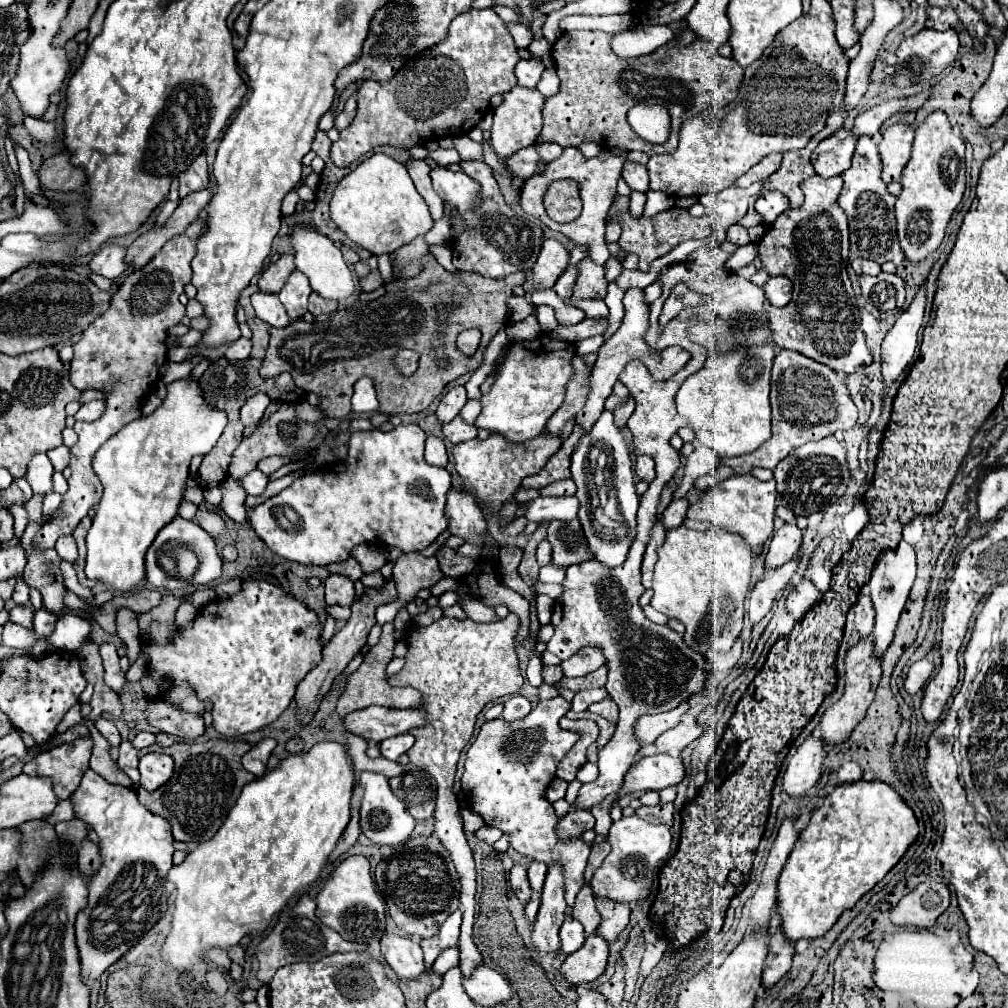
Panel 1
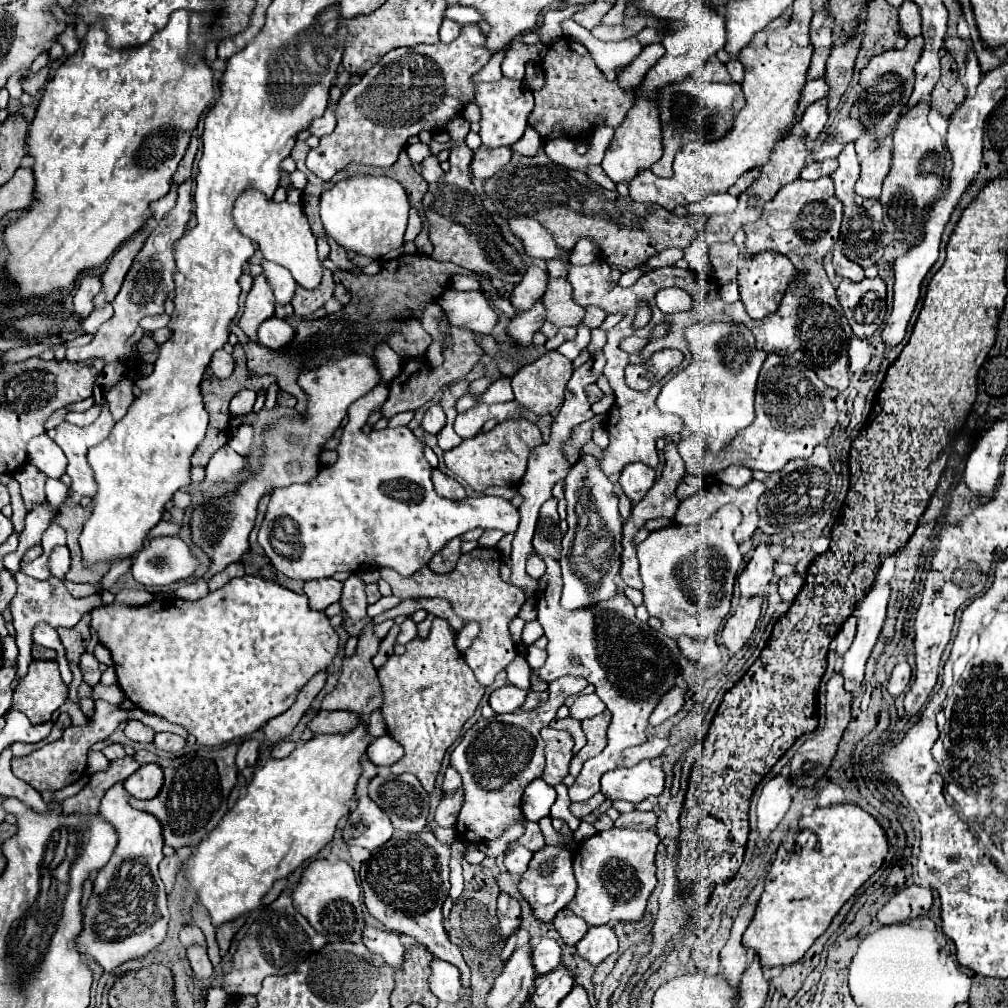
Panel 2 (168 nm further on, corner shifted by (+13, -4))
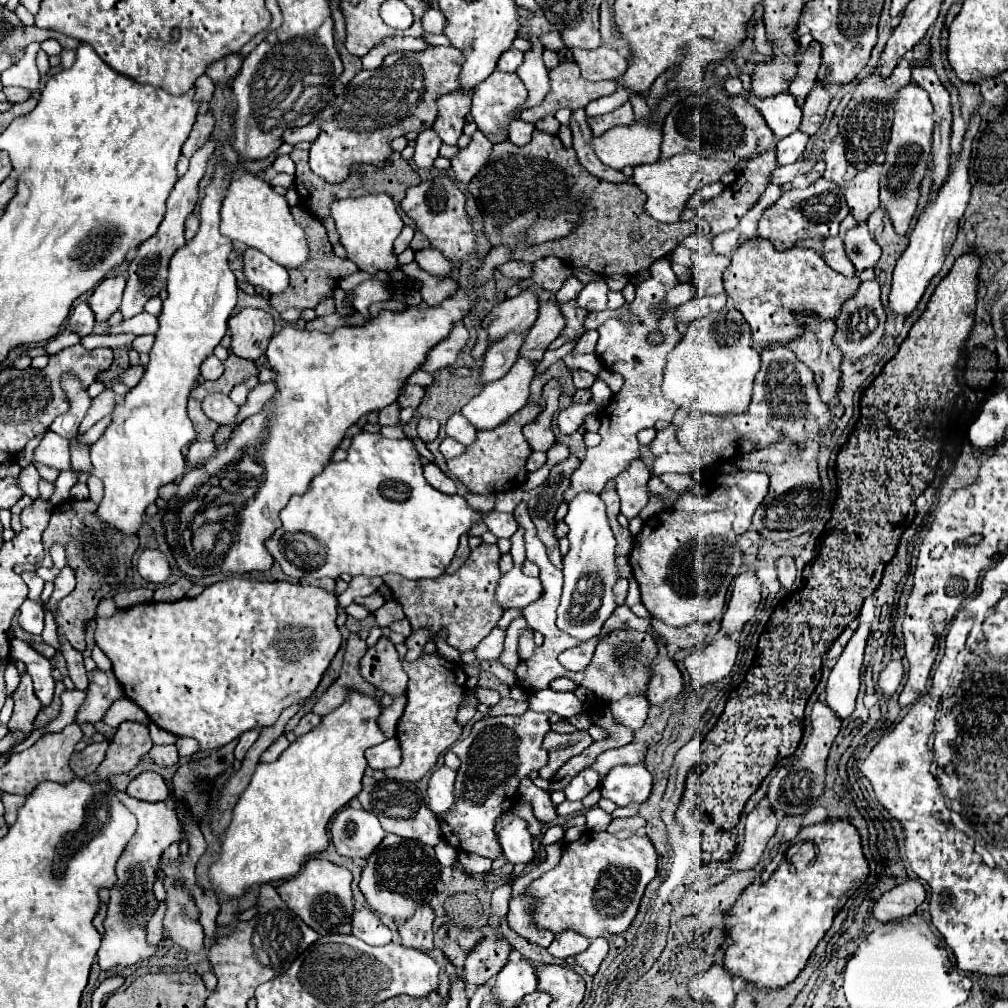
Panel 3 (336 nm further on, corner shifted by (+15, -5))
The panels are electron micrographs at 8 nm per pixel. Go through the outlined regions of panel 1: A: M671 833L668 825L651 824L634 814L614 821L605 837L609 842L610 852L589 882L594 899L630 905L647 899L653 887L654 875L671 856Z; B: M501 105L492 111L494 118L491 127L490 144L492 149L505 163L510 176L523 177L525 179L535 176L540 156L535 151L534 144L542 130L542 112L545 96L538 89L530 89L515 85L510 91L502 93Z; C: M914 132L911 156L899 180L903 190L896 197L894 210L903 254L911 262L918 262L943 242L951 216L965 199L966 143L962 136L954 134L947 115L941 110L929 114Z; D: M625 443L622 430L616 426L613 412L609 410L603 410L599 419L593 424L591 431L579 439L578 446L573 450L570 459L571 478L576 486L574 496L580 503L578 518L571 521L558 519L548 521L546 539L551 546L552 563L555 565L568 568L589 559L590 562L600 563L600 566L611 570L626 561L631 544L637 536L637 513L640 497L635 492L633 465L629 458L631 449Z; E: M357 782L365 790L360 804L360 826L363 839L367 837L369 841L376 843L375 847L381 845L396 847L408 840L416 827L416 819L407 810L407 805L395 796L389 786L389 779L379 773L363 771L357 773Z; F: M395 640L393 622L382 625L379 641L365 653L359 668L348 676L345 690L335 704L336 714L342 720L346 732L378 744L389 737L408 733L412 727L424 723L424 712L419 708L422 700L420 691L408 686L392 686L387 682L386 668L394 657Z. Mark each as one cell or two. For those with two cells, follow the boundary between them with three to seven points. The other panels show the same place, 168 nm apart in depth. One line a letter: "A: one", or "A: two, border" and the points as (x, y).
A: one
B: two, border (533, 146), (522, 146), (503, 160)
C: one
D: two, border (578, 518), (584, 534), (589, 558)
E: one
F: two, border (418, 707), (399, 709), (373, 704), (352, 710), (340, 718)

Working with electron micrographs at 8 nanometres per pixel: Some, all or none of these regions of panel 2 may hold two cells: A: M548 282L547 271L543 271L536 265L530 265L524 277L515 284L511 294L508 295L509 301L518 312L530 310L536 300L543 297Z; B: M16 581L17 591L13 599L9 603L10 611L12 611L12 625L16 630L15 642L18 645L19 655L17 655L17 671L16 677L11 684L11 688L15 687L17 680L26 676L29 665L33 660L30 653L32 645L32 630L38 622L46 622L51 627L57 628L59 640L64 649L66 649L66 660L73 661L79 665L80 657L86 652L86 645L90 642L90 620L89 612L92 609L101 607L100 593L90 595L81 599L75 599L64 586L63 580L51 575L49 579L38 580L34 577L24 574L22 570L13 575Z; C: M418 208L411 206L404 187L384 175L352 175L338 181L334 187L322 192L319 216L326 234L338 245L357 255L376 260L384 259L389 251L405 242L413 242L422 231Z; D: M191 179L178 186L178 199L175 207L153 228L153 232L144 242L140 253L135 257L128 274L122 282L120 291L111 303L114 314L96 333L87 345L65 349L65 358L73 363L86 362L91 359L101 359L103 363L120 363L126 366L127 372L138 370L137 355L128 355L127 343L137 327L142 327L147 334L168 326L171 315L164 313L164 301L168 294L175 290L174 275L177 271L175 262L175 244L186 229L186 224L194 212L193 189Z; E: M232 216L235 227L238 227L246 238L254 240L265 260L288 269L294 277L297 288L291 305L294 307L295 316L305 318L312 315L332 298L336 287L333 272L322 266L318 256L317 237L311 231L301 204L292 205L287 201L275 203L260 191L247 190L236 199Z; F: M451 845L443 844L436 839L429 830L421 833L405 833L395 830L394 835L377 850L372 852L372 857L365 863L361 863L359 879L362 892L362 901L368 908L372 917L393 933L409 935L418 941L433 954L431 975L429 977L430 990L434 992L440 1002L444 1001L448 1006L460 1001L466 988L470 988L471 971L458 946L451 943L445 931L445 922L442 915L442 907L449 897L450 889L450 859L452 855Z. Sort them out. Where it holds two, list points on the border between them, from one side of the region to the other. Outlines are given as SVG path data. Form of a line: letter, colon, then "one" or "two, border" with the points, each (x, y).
A: one
B: two, border (88, 614), (86, 613), (71, 627), (59, 626), (57, 628)
C: two, border (410, 205), (403, 235), (404, 242)
D: two, border (164, 313), (146, 316), (139, 323), (139, 326)
E: two, border (324, 268), (321, 280), (316, 288), (309, 290), (297, 286)
F: two, border (434, 957), (446, 960), (456, 966), (460, 973), (462, 985), (465, 988)

